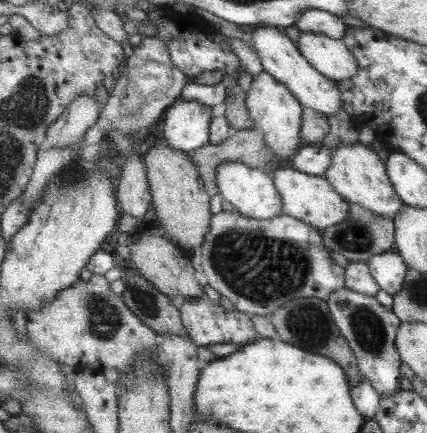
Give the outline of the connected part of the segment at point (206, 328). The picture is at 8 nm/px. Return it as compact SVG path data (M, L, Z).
M205 296L200 299L188 298L184 300L182 307L182 320L188 331L188 336L191 337L199 346L209 346L211 344L225 343L243 343L249 344L257 340L257 330L253 327L251 318L247 313L239 310L227 311L221 305L215 305Z

